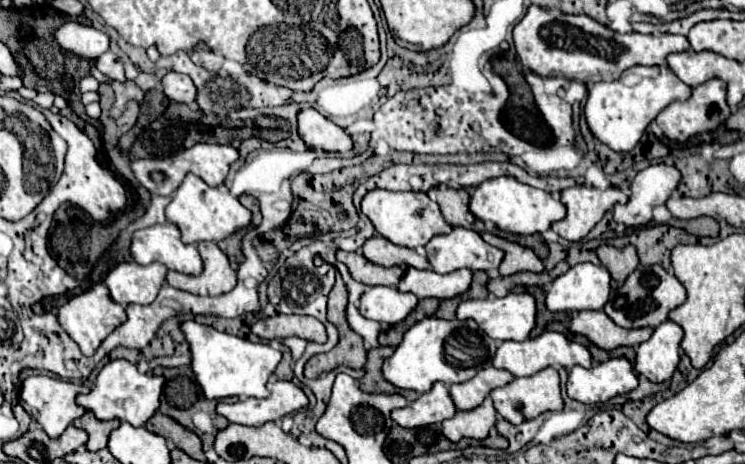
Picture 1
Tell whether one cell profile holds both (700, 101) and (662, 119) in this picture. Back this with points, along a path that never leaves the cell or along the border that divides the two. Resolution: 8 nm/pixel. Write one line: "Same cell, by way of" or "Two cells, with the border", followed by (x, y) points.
Same cell, by way of (681, 109)

